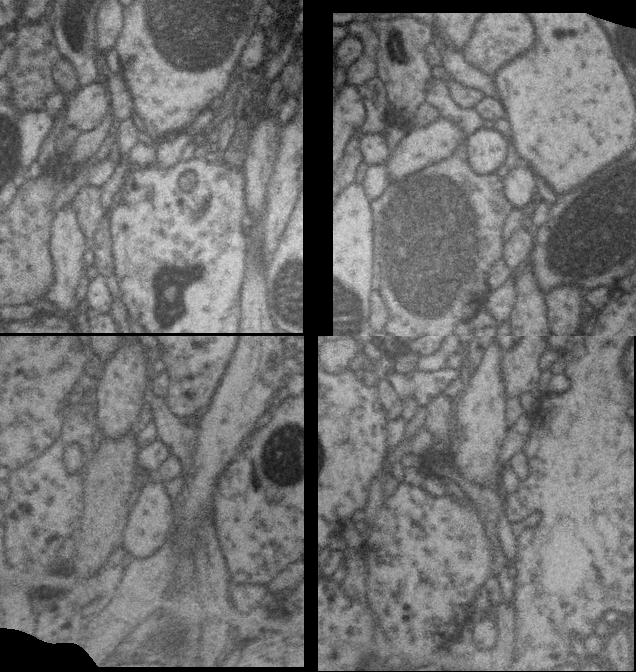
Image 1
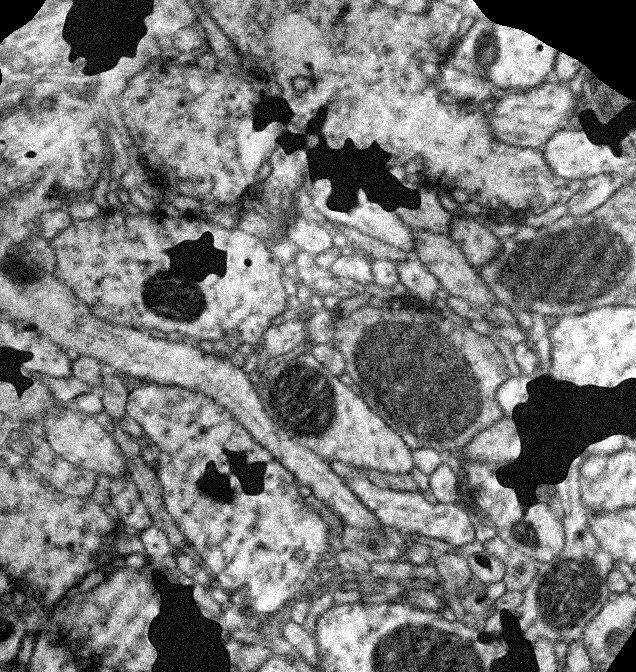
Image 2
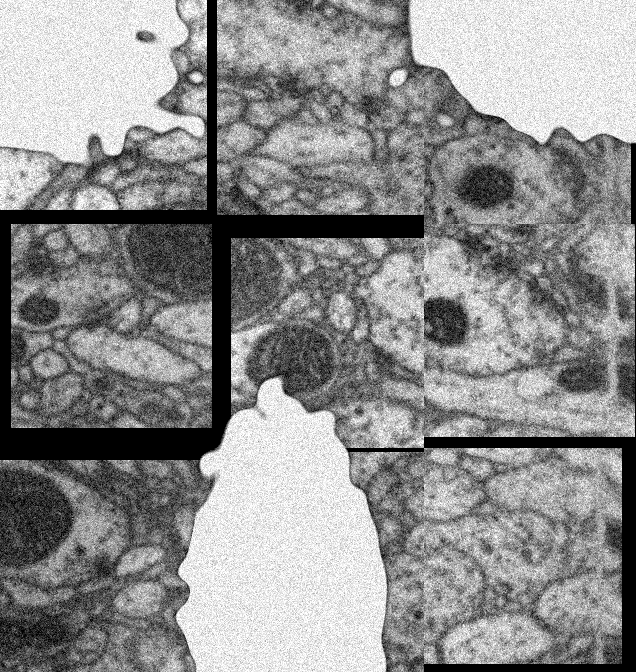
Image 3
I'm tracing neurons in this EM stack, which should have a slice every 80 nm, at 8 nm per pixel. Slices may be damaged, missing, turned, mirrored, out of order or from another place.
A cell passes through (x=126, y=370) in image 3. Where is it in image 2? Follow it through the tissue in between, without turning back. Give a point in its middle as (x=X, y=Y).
(x=409, y=513)

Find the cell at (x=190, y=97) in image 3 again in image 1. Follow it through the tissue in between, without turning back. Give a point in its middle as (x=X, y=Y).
(x=565, y=318)

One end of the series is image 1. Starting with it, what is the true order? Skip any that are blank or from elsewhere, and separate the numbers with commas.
1, 2, 3

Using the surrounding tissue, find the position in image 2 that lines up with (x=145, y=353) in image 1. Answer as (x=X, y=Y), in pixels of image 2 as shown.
(x=146, y=465)

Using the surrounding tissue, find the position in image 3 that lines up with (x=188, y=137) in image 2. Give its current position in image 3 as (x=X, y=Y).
(x=514, y=209)

